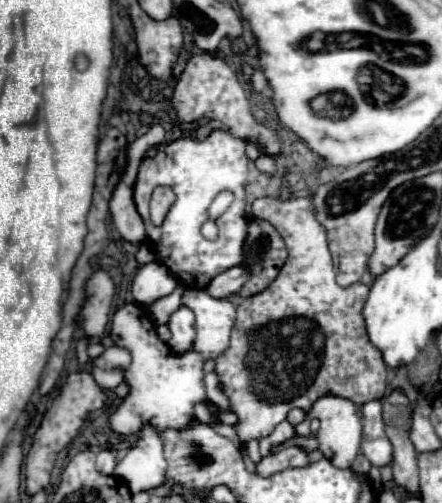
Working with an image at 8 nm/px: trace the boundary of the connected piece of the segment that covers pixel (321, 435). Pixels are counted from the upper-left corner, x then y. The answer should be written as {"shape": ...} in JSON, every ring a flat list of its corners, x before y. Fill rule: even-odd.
{"shape":[[325,395,321,399,315,401,315,405,311,407,307,419,299,425,295,425,295,431,297,435,311,435,311,419,319,419,321,421,321,427,317,429,315,437,319,441,319,451,331,459,331,463,335,463,335,467,351,467,355,455,359,453,359,443,361,443,361,417,359,417,359,411,355,407,353,401,349,399,343,399,343,397,333,397,333,395]]}

